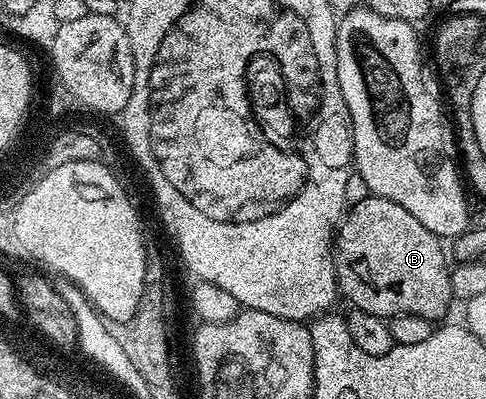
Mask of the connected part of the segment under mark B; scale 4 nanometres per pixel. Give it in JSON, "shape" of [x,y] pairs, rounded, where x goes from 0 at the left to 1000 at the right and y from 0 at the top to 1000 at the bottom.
{"shape":[[[759,489],[751,499],[743,499],[743,509],[720,516],[708,531],[706,549],[698,559],[698,571],[689,586],[685,607],[685,642],[689,647],[689,699],[693,724],[700,737],[706,734],[718,752],[730,762],[728,772],[741,784],[757,784],[770,794],[790,799],[807,799],[821,792],[862,792],[866,799],[895,810],[920,784],[920,762],[930,762],[932,747],[928,739],[928,674],[920,664],[920,644],[912,637],[914,607],[895,586],[887,584],[874,569],[866,569],[866,559],[858,559],[858,549],[850,549],[850,539],[842,539],[842,529],[833,529],[833,519],[825,519],[825,509],[809,509],[809,499],[792,499],[790,494],[774,494]]]}

